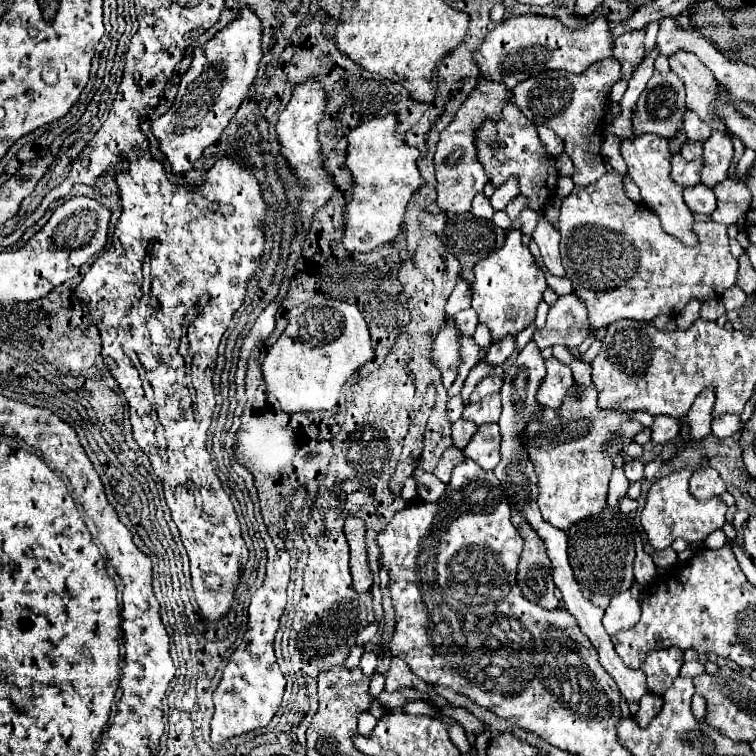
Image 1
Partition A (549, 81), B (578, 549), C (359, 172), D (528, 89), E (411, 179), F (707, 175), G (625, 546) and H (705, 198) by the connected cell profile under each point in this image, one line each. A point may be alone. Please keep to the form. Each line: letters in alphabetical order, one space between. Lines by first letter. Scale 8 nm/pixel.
A D
B G
C E
F
H

